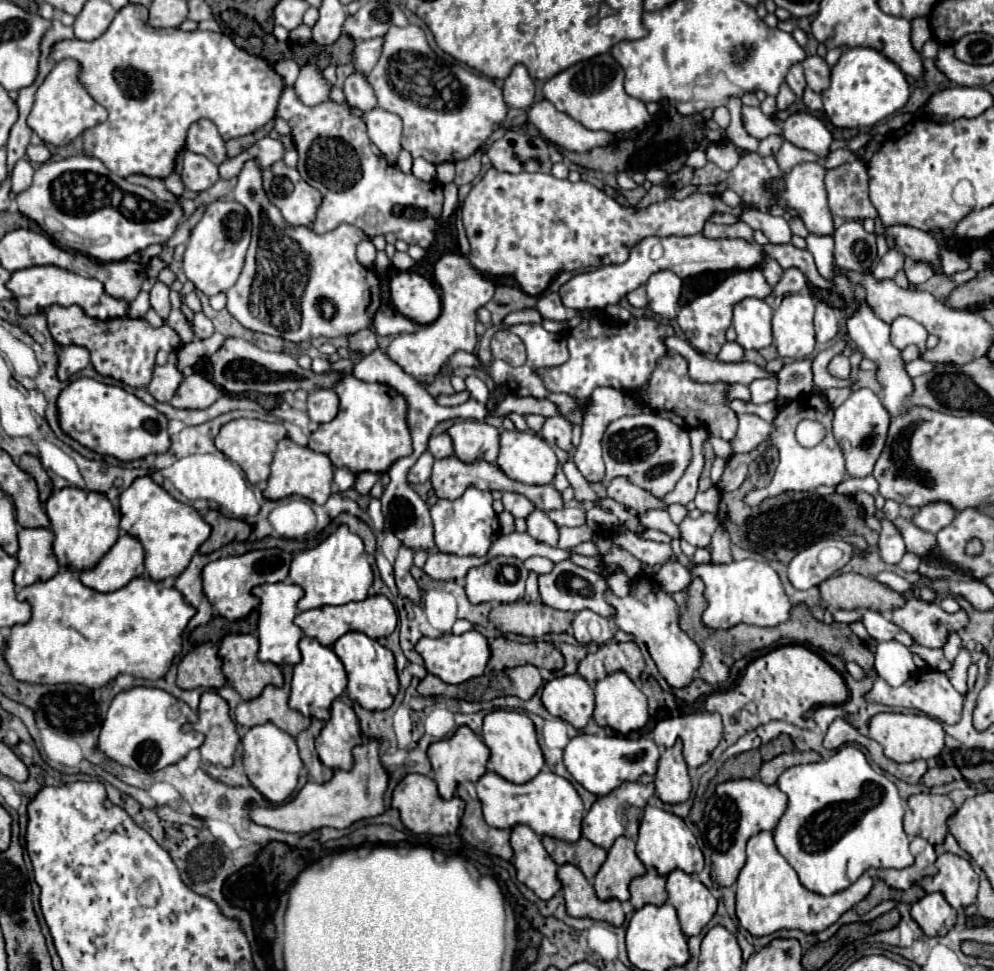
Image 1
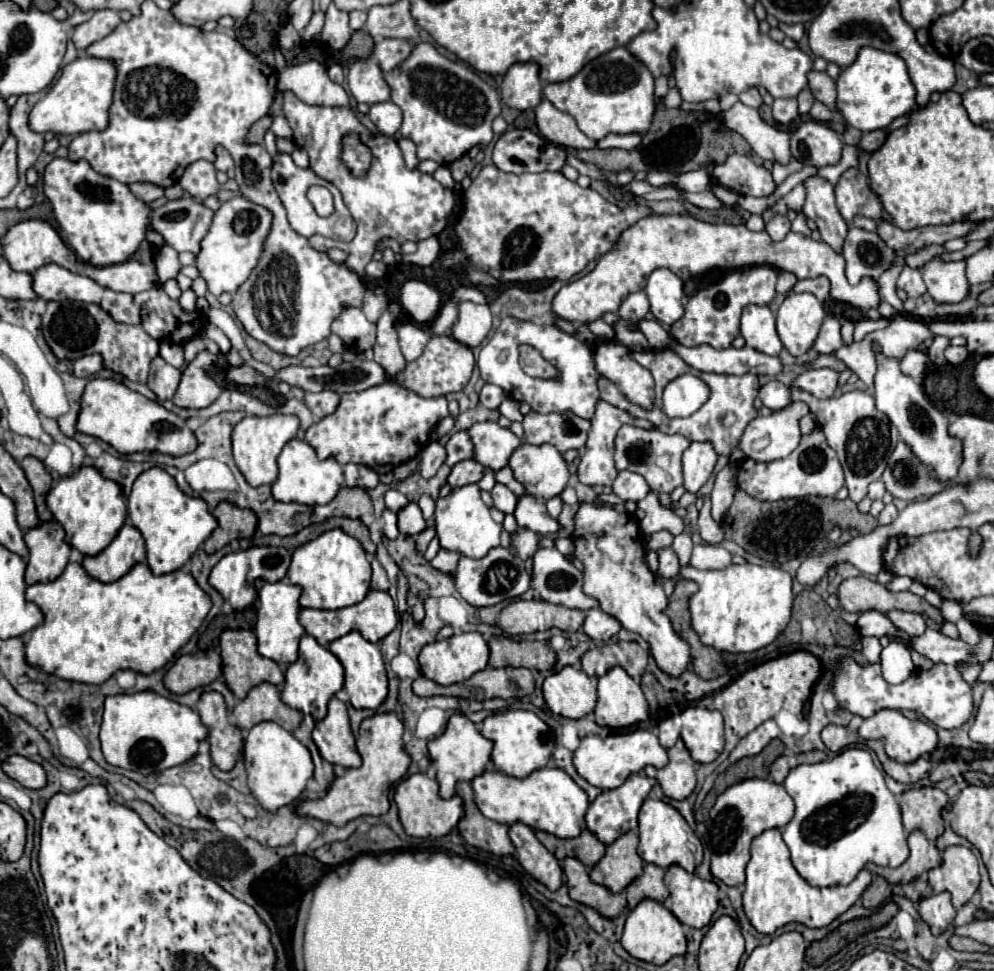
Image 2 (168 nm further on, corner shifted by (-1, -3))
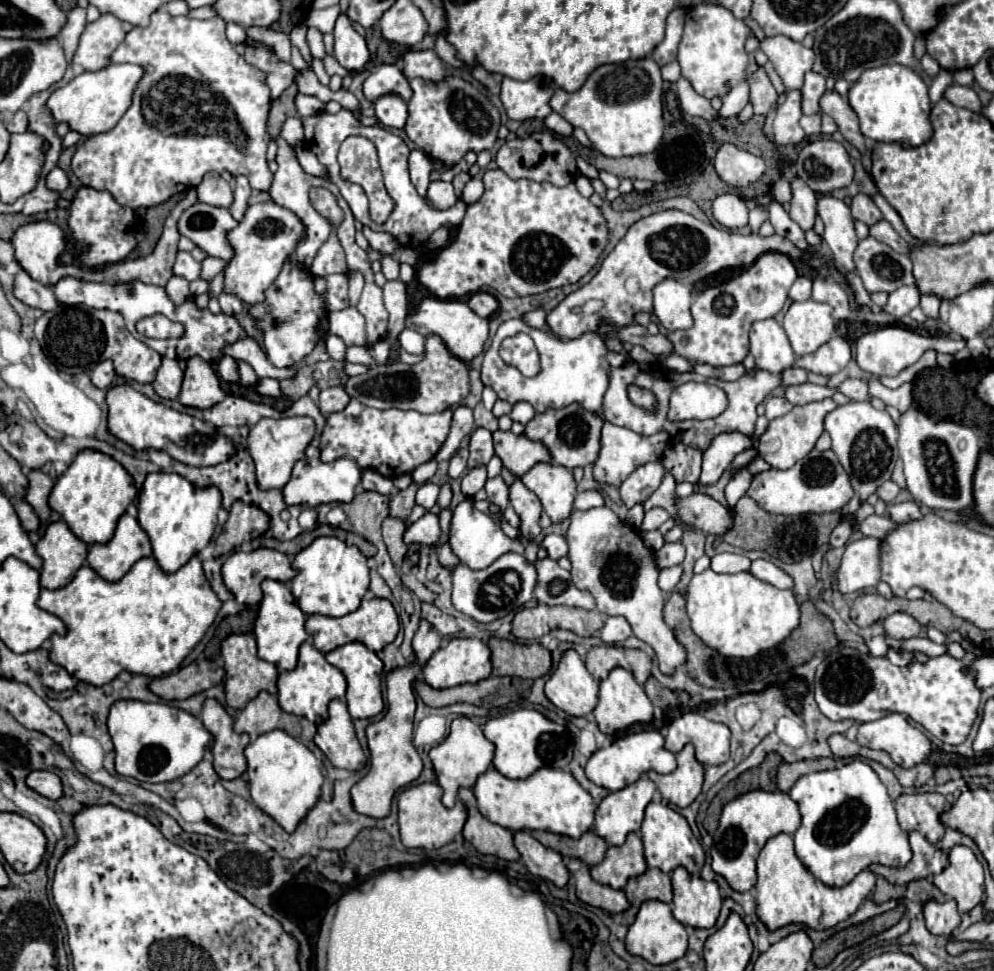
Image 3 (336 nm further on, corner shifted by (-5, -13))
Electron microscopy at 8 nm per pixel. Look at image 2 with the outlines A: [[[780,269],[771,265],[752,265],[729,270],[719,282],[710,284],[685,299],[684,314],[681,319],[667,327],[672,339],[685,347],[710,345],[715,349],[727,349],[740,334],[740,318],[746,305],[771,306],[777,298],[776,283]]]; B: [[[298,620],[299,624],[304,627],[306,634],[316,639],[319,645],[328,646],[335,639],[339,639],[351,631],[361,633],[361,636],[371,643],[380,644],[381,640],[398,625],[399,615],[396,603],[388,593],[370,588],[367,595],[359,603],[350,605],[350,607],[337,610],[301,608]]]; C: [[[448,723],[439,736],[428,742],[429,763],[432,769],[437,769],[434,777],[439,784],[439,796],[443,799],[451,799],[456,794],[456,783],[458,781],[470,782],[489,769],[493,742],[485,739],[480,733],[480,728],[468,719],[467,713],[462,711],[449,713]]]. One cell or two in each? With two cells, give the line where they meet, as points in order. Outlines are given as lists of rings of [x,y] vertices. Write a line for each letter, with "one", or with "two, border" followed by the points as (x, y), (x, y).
A: one
B: one
C: one

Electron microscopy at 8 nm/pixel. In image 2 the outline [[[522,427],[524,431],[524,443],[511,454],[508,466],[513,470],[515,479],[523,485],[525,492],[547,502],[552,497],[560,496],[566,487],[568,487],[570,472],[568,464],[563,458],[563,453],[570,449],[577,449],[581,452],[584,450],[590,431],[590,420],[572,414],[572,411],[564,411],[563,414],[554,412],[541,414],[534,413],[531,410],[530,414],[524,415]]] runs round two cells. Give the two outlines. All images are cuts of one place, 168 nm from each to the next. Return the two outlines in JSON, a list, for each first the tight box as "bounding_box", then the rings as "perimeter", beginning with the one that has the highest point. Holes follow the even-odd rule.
[{"bounding_box":[522,411,590,453],"perimeter":[[[572,411],[559,413],[534,413],[522,419],[524,442],[530,445],[547,443],[565,453],[570,449],[583,451],[590,431],[590,420],[572,414]]]},{"bounding_box":[508,443,570,502],"perimeter":[[[523,443],[511,454],[508,466],[525,492],[547,502],[568,487],[570,472],[563,454],[548,445]]]}]

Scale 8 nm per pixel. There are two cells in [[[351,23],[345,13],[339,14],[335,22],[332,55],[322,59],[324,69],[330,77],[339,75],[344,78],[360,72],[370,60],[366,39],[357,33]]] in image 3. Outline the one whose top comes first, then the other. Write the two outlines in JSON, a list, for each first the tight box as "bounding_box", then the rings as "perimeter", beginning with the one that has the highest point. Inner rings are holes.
[{"bounding_box":[332,13,370,73],"perimeter":[[[345,13],[338,15],[332,35],[334,35],[334,49],[332,56],[342,67],[357,73],[370,60],[366,39],[361,37],[353,28],[351,20]]]},{"bounding_box":[322,55,352,78],"perimeter":[[[332,55],[325,56],[322,62],[326,73],[329,74],[330,77],[332,77],[332,75],[339,75],[344,78],[352,74],[350,70],[342,67]]]}]

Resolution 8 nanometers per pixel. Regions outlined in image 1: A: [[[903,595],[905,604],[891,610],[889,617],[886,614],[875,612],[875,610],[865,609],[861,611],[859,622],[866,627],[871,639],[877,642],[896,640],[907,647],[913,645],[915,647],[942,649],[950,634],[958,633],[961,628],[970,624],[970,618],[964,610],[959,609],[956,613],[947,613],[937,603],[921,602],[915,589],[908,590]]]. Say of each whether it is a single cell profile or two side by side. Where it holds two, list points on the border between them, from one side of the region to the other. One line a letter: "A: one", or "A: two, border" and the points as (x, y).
A: two, border (889, 616), (892, 621), (909, 635), (914, 645)

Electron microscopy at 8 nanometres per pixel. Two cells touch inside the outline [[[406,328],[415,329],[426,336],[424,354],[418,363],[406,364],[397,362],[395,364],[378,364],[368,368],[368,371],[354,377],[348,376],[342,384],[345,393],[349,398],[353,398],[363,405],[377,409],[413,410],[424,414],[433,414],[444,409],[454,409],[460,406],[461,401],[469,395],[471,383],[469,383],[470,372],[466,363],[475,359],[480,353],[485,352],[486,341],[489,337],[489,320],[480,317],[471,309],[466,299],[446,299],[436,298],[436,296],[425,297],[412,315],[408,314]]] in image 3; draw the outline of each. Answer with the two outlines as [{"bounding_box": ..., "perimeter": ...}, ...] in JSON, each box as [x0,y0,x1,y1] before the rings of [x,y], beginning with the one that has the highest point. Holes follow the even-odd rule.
[{"bounding_box":[406,296,489,363],"perimeter":[[[436,296],[425,297],[415,313],[408,314],[406,328],[415,329],[424,336],[438,335],[447,349],[466,363],[487,349],[485,342],[489,337],[489,320],[475,313],[474,309],[466,303],[466,299],[443,300]]]},{"bounding_box":[342,335,471,414],"perimeter":[[[438,335],[426,336],[424,354],[418,363],[378,364],[354,377],[348,376],[342,384],[345,393],[363,405],[377,409],[413,410],[433,414],[444,409],[454,409],[469,395],[471,383],[466,362],[455,357]]]}]

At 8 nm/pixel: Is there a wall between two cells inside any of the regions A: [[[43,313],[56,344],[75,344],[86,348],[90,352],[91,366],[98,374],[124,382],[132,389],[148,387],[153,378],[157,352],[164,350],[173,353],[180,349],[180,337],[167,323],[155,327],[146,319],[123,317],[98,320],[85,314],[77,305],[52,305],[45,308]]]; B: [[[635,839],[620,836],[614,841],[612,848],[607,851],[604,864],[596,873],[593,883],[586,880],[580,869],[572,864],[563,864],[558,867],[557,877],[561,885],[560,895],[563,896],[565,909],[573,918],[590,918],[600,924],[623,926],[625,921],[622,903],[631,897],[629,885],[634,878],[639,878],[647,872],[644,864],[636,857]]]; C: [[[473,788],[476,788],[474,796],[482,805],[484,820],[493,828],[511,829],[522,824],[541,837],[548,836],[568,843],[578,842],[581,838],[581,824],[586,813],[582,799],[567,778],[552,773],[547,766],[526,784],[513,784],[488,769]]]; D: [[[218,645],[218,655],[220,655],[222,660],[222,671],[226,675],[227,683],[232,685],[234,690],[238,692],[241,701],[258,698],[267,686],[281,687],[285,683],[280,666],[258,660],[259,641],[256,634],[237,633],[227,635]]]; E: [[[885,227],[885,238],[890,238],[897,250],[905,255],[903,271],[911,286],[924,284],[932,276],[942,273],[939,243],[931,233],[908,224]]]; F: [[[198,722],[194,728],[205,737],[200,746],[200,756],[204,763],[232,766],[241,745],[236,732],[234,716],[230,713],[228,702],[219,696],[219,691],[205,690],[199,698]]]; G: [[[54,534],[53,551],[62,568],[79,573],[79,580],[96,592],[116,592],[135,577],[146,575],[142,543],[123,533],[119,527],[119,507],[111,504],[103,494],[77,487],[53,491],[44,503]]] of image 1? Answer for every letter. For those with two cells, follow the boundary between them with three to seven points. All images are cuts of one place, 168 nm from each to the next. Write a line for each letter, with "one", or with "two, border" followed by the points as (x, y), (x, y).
A: one
B: two, border (592, 884), (594, 893), (600, 899), (609, 900), (615, 898), (621, 903)
C: one
D: one
E: two, border (905, 257), (908, 256), (919, 261), (926, 261), (937, 273)
F: one
G: two, border (122, 532), (91, 568), (79, 573)

